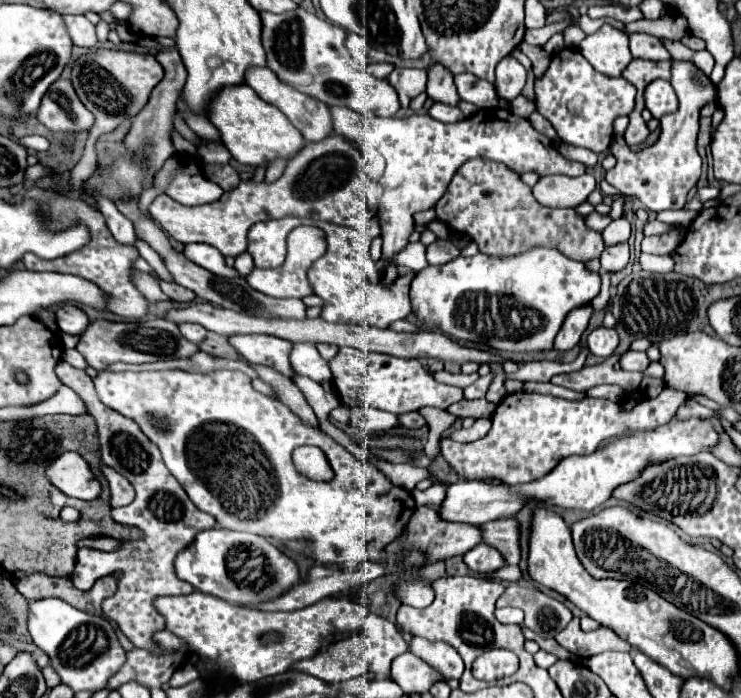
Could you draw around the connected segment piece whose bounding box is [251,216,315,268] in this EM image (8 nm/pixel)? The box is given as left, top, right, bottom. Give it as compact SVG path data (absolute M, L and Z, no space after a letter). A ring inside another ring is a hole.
M287 216L267 222L267 234L251 234L251 256L257 268L275 268L285 262L287 234L297 226L315 226L313 220Z

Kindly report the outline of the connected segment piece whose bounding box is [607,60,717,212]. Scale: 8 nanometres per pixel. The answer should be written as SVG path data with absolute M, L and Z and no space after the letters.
M673 60L673 78L671 84L679 98L679 108L671 114L665 114L661 122L661 136L659 140L643 150L631 150L623 136L613 136L611 142L611 154L617 158L617 164L613 170L607 172L607 182L615 186L619 192L633 194L639 198L659 200L659 202L641 202L651 212L663 212L663 210L679 210L685 208L687 202L675 202L681 200L681 196L687 196L689 190L697 184L701 176L701 156L697 152L697 132L699 132L699 110L707 102L713 102L717 98L717 90L713 84L701 86L695 84L695 64L691 62L679 62Z

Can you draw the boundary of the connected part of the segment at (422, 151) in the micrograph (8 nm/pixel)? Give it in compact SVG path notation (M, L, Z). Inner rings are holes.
M343 106L329 108L333 118L333 128L337 134L355 140L357 136L365 138L379 154L387 160L387 168L381 176L383 198L379 208L379 220L383 228L383 260L393 264L391 258L399 254L413 232L413 214L419 210L429 210L445 194L451 178L465 160L487 158L503 162L515 172L523 174L529 170L539 172L541 176L565 174L581 176L585 166L581 162L571 162L563 158L553 146L551 140L533 130L531 122L511 114L509 110L479 110L477 114L455 122L443 124L433 120L429 114L413 114L409 118L369 118L365 120L355 110ZM359 128L359 130L357 130ZM411 144L411 146L409 146Z

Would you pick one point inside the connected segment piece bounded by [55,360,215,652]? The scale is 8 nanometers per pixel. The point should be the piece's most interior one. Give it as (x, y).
(161, 510)

